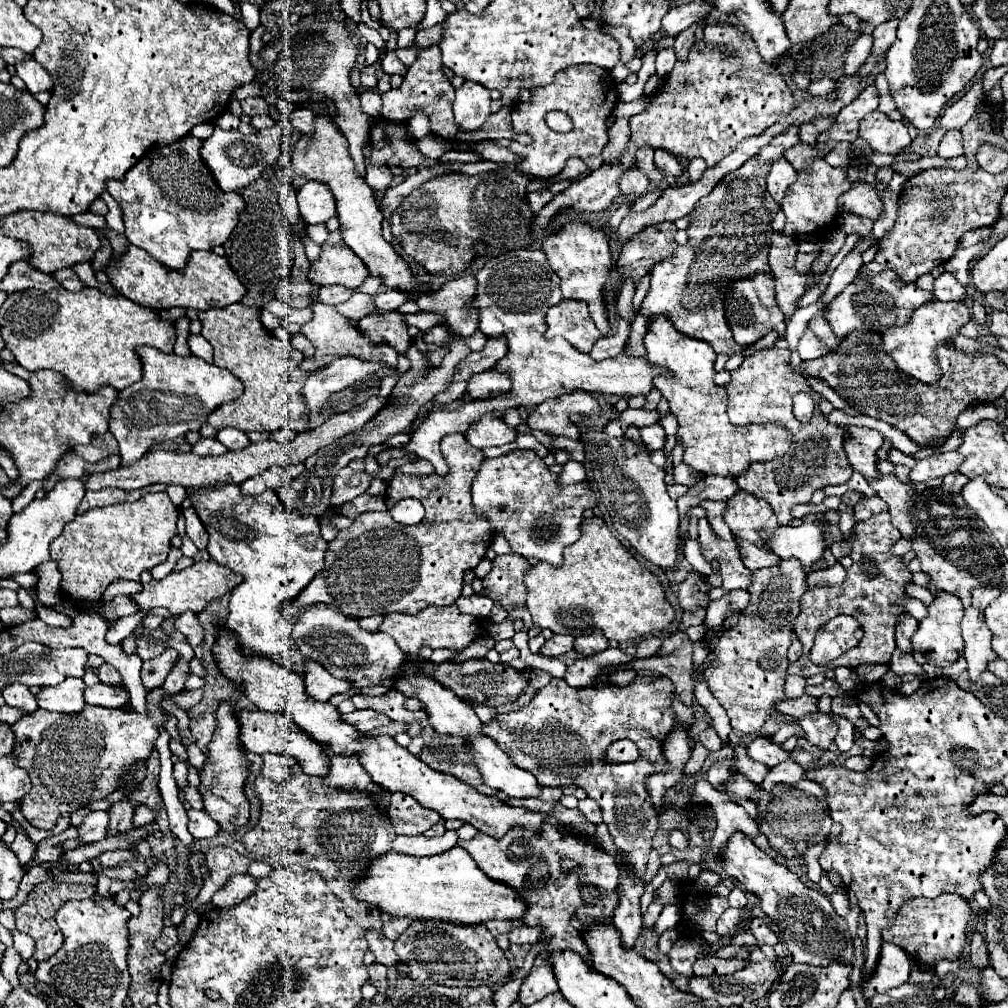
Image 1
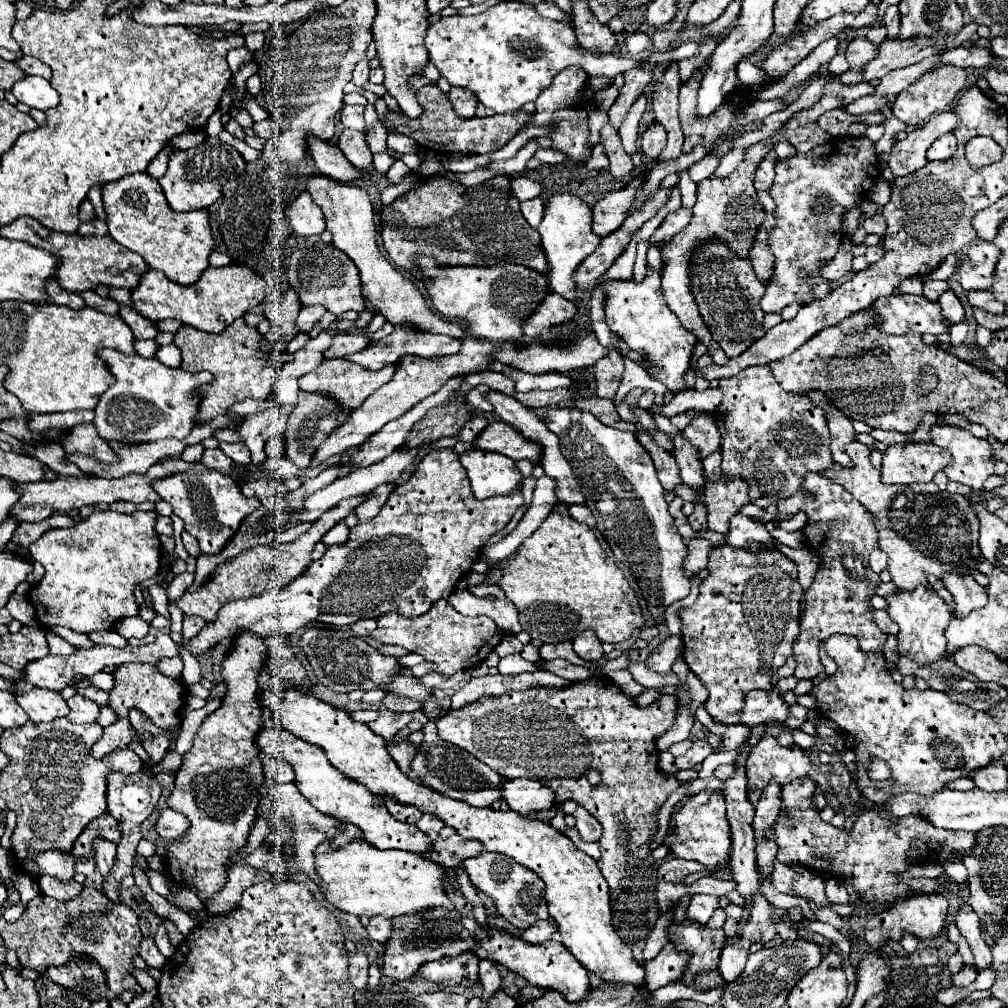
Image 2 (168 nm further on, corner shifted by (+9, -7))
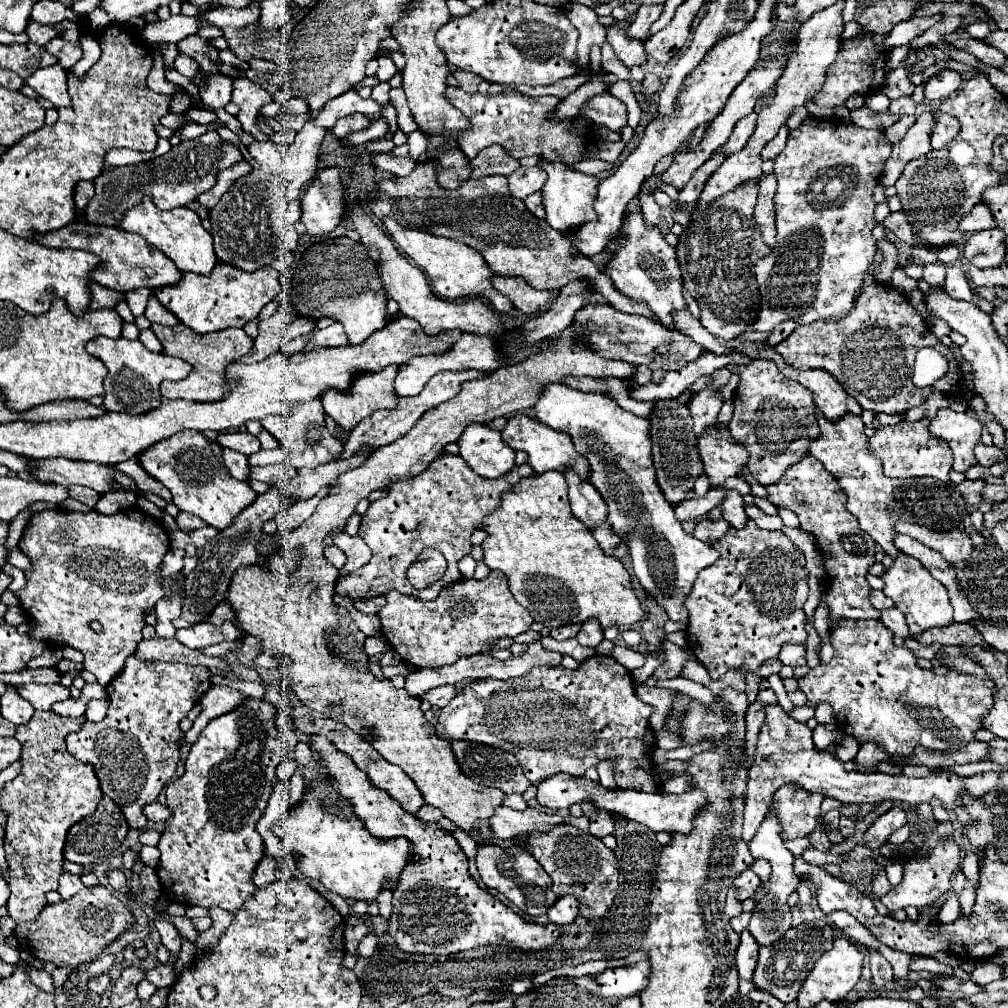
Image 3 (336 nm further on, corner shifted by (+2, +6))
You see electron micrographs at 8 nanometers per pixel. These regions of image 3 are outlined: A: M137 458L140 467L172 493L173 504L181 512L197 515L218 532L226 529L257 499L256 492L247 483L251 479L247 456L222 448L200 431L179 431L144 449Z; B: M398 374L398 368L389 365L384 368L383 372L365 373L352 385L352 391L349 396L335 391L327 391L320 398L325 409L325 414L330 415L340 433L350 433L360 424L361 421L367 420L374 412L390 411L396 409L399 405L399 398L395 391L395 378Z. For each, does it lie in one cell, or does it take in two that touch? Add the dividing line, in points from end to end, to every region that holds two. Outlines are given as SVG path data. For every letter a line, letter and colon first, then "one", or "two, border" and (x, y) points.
A: two, border (223, 448), (221, 458), (227, 470), (235, 478), (246, 481)
B: one

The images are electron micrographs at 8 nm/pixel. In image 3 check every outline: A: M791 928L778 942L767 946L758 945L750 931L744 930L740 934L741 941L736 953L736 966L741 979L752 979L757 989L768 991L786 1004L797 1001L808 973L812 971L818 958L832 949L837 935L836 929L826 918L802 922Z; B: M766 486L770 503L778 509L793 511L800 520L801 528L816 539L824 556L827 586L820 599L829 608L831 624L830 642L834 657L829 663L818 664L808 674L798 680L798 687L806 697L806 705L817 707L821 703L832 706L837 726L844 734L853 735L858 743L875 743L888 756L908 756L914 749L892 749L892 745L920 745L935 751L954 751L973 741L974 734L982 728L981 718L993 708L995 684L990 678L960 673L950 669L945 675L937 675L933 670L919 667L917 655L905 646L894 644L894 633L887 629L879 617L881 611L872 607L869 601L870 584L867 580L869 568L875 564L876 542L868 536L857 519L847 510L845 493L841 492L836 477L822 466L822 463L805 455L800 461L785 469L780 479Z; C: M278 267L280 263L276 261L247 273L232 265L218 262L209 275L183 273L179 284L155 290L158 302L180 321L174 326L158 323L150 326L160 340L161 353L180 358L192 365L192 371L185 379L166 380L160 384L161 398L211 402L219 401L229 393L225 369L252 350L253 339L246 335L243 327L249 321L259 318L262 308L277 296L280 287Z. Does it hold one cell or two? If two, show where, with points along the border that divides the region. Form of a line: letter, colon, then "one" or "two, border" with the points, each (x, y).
A: two, border (760, 945), (757, 962), (752, 978)
B: two, border (878, 619), (856, 620), (842, 618), (831, 626)
C: two, border (180, 323), (200, 334), (228, 327), (243, 328)

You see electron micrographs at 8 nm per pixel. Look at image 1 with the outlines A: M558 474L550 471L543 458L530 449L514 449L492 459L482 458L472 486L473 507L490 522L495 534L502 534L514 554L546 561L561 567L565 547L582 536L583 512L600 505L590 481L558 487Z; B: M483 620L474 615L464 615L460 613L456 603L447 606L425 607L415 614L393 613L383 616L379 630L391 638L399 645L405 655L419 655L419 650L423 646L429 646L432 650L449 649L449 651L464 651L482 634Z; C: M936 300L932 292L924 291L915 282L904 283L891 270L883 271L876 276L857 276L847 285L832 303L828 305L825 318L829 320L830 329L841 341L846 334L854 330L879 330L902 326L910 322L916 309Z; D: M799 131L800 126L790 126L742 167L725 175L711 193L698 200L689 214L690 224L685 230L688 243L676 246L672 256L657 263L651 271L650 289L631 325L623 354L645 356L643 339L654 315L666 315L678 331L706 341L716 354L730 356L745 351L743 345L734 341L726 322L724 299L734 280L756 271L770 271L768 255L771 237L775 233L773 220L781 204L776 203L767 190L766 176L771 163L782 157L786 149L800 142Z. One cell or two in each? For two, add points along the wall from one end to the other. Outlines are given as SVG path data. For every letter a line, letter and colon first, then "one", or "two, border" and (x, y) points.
A: one
B: one
C: one
D: one

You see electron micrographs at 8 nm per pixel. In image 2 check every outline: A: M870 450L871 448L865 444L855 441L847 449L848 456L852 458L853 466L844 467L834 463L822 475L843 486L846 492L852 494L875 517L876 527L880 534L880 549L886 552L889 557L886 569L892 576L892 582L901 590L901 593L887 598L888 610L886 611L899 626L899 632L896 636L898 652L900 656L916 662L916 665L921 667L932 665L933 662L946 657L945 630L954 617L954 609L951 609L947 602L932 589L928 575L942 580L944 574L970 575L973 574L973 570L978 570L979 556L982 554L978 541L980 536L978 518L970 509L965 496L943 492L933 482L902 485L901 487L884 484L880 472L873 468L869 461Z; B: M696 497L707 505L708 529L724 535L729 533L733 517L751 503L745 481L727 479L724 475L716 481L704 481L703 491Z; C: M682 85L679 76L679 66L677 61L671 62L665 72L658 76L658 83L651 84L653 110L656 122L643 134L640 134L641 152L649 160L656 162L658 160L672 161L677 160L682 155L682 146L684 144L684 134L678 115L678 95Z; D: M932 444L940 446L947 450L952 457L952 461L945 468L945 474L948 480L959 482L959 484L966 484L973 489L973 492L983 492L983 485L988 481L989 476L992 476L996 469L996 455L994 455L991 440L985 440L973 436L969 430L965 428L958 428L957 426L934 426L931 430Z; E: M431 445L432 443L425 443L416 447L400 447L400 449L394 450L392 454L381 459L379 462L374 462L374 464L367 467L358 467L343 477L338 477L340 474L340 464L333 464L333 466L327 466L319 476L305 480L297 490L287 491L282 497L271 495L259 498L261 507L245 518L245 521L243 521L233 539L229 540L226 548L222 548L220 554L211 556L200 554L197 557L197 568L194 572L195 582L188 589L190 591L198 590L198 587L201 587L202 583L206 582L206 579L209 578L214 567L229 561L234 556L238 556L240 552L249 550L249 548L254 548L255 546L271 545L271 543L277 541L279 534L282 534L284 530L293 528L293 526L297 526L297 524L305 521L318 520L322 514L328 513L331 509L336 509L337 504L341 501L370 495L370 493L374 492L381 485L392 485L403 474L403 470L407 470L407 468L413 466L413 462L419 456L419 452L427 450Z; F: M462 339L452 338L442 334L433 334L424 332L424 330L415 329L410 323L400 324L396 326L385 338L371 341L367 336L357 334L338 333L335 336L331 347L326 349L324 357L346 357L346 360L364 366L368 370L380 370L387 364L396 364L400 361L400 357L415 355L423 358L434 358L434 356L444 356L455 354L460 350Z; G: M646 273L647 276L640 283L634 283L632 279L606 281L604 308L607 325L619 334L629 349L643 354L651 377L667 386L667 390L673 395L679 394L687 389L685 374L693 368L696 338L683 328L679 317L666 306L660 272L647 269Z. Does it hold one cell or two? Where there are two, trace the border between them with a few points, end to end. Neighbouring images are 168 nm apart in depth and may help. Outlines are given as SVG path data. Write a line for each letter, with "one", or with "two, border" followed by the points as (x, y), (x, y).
A: two, border (931, 589), (925, 585), (917, 585), (910, 591), (901, 590)
B: one
C: two, border (656, 121), (661, 124), (666, 133), (666, 143), (660, 154), (661, 159)
D: one
E: two, border (338, 477), (317, 489), (304, 502), (300, 514), (302, 521)
F: two, border (372, 341), (365, 349), (356, 351), (346, 357)
G: one

